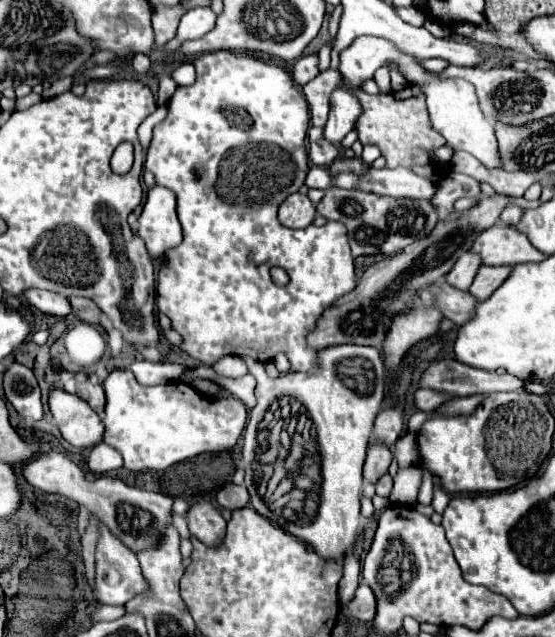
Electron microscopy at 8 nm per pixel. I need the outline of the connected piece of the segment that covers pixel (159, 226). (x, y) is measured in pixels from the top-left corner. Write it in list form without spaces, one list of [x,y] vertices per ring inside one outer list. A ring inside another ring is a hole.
[[[154,185],[148,189],[146,205],[142,209],[142,215],[138,217],[138,235],[144,239],[146,249],[154,259],[160,259],[166,249],[182,243],[182,227],[176,215],[176,195],[170,189],[160,185]]]

